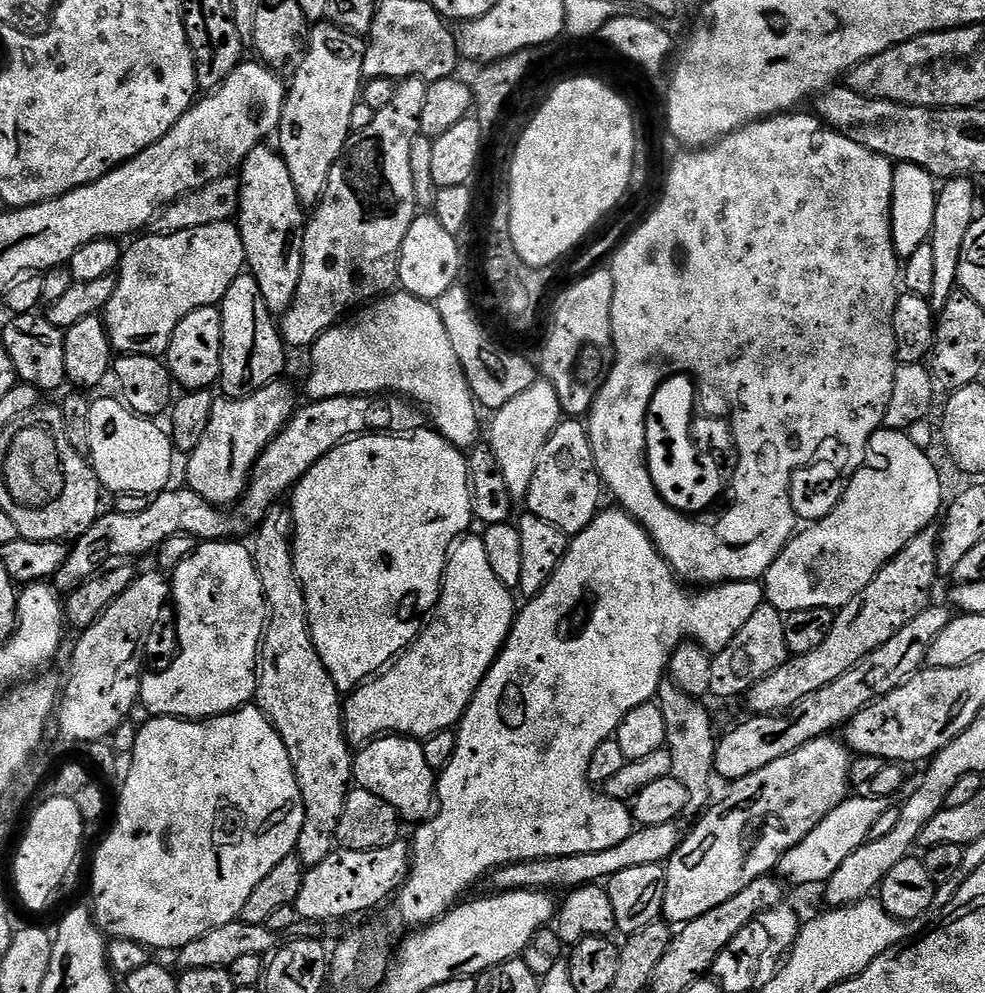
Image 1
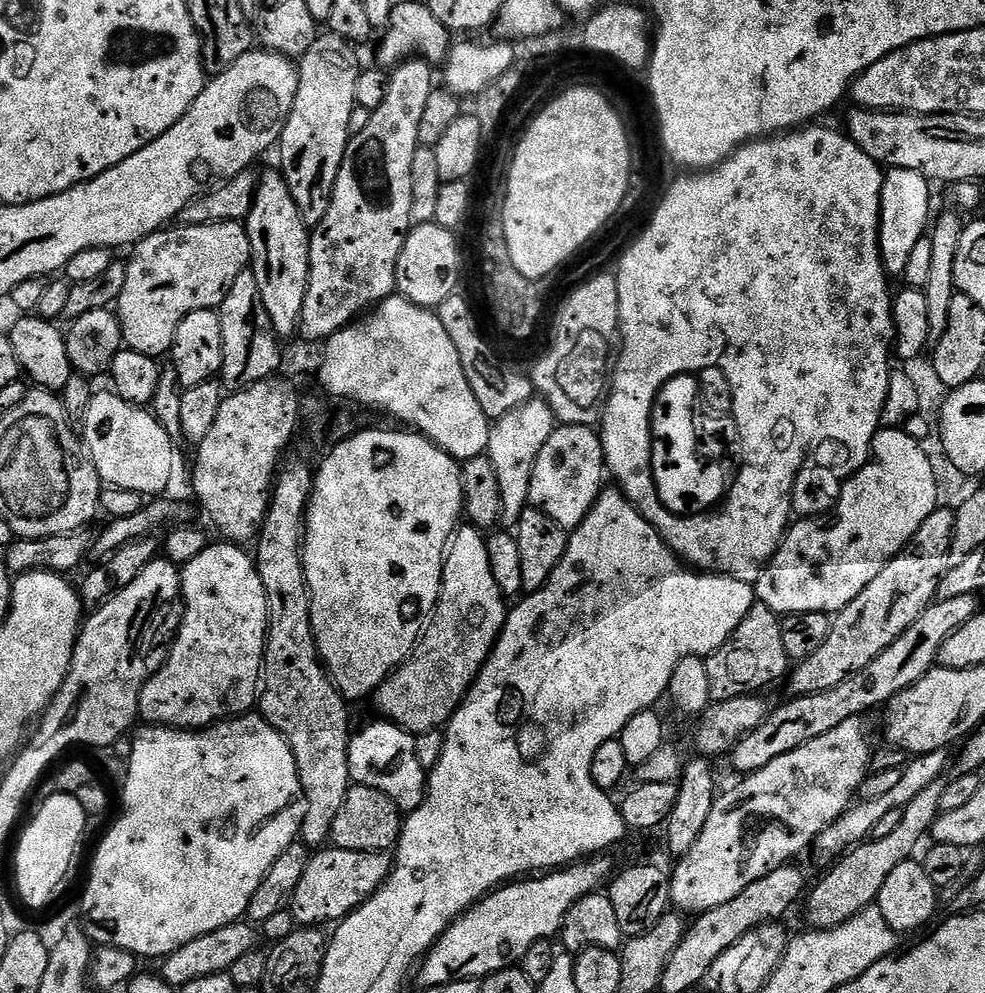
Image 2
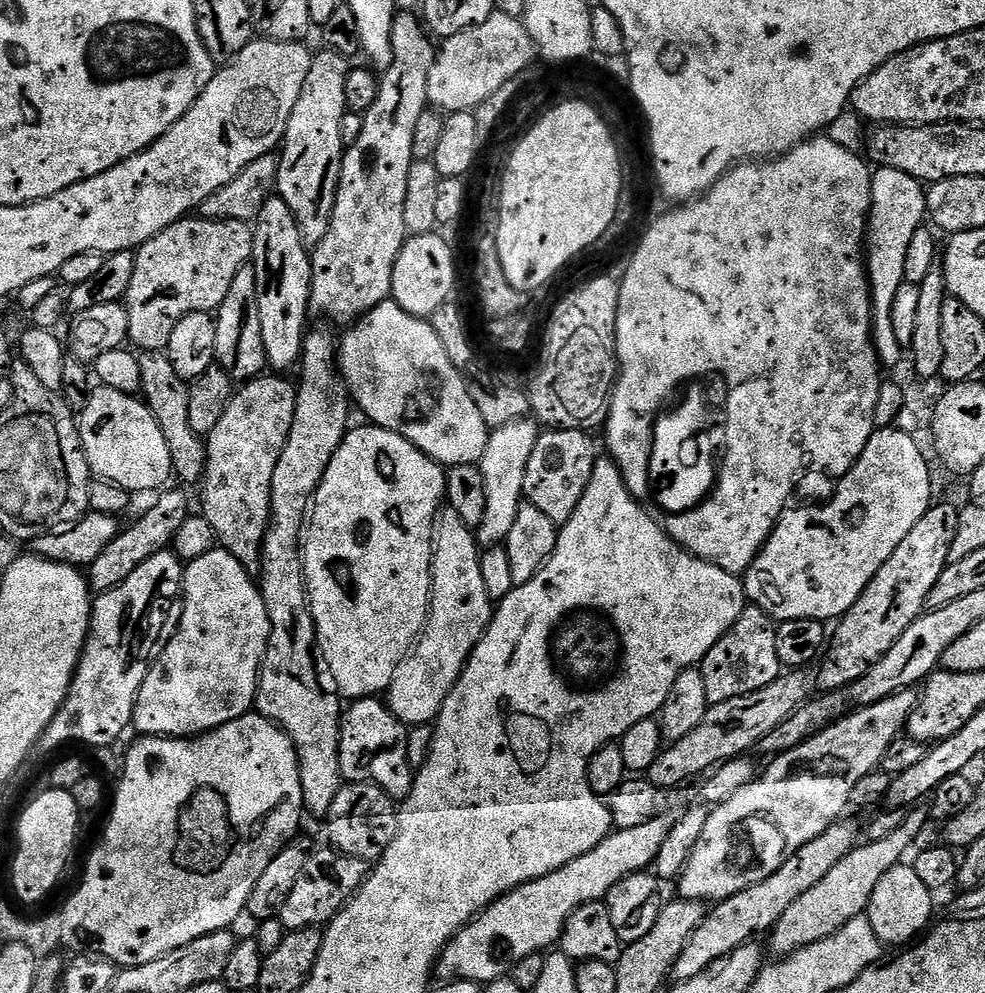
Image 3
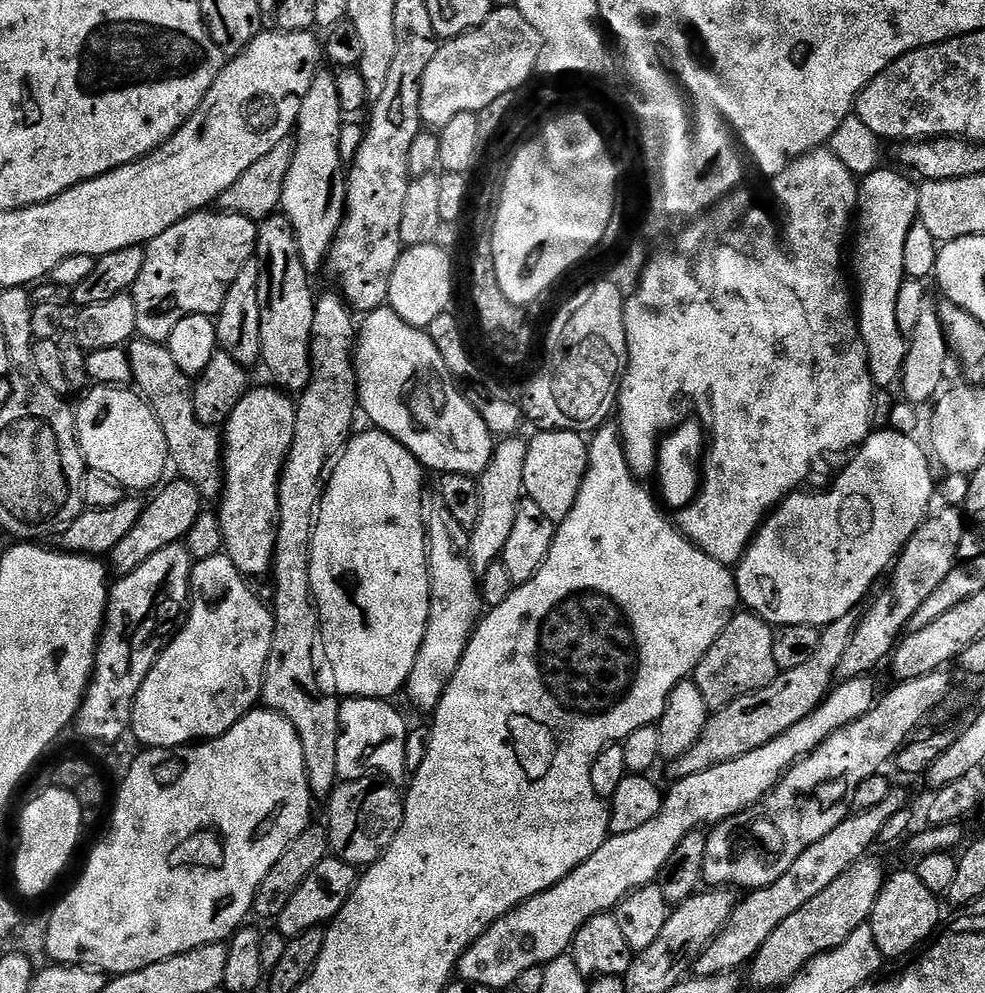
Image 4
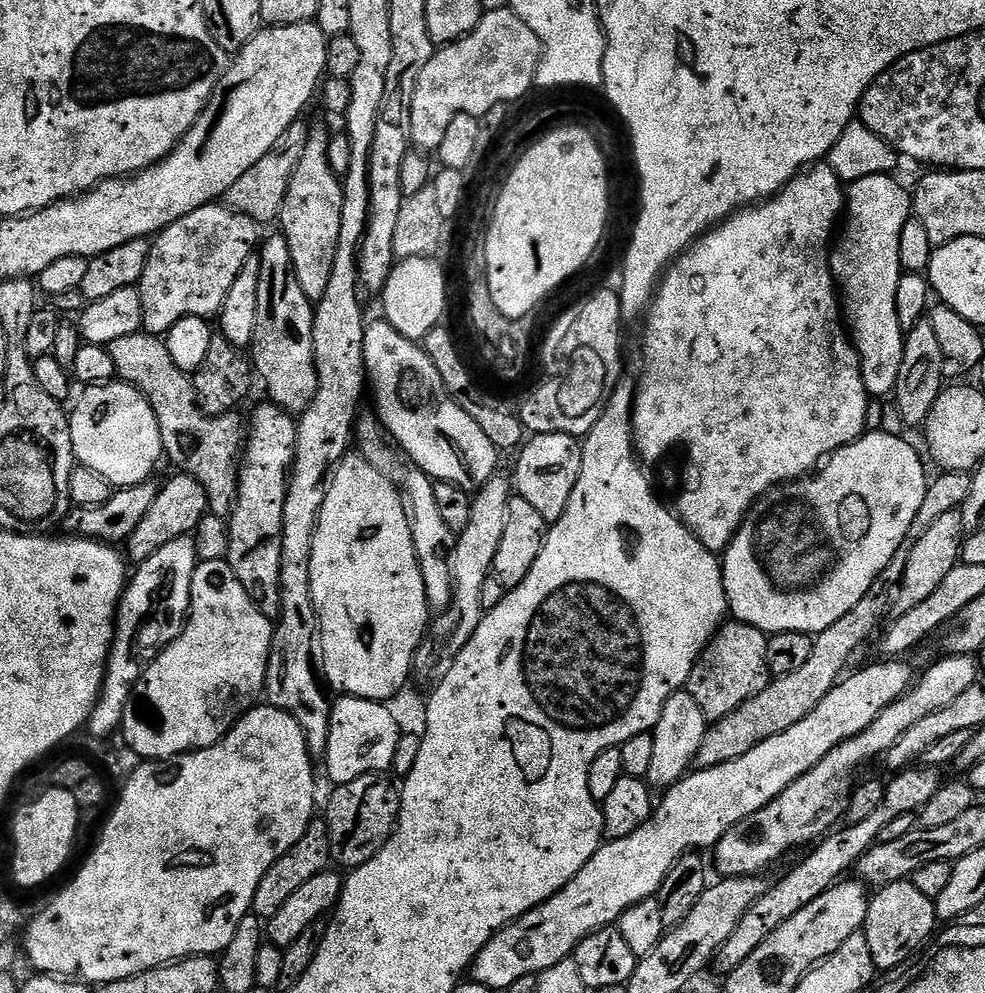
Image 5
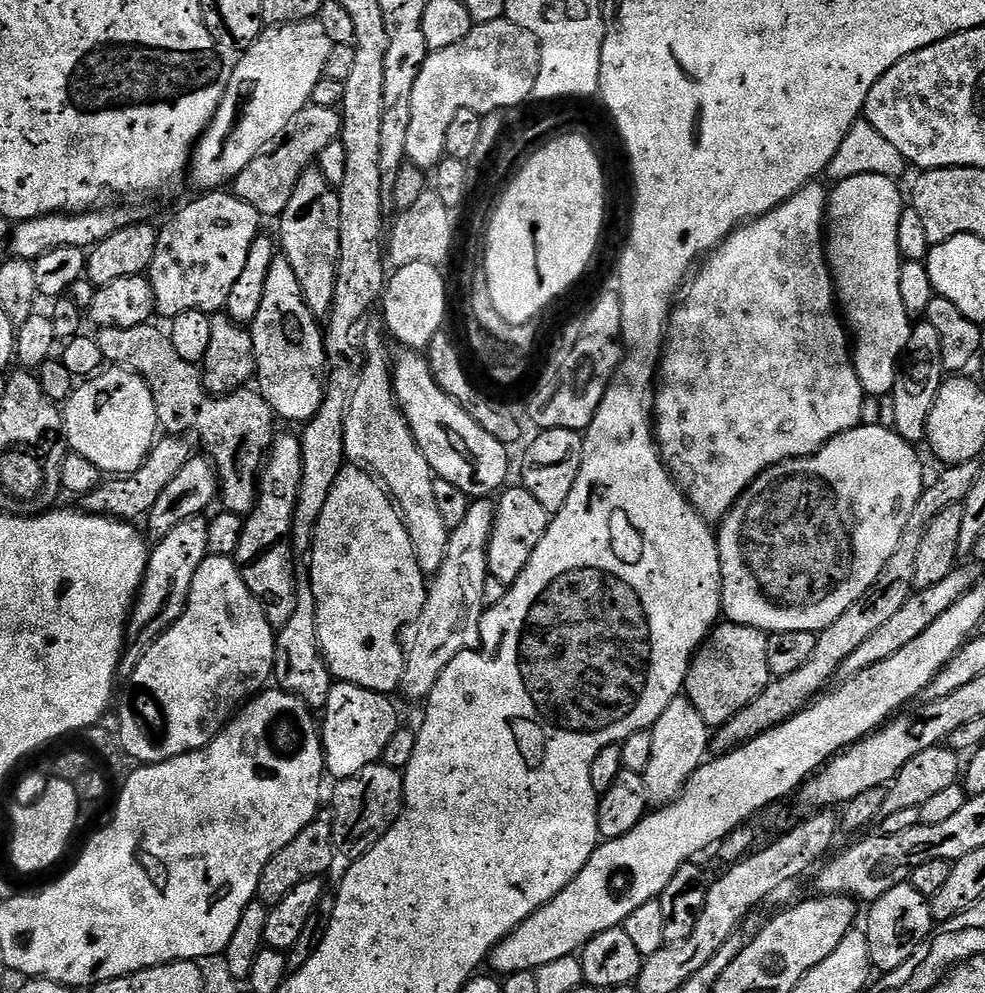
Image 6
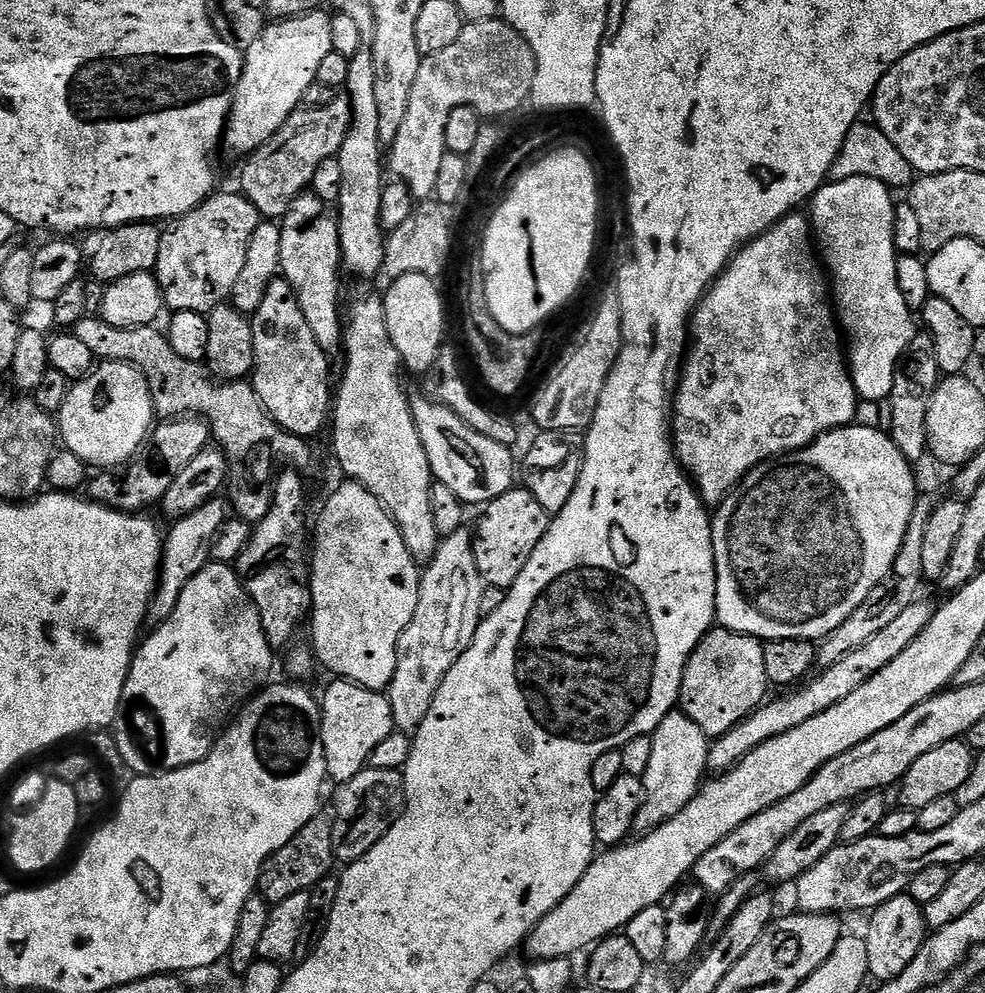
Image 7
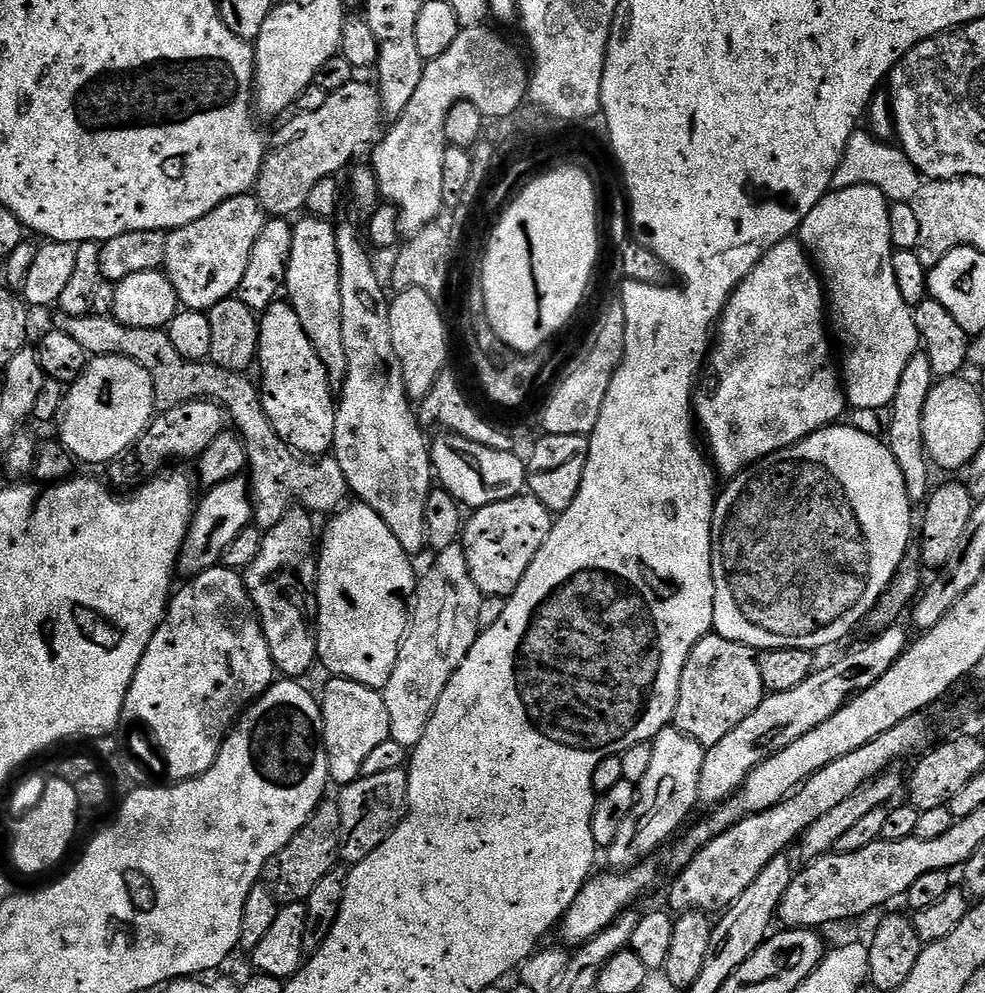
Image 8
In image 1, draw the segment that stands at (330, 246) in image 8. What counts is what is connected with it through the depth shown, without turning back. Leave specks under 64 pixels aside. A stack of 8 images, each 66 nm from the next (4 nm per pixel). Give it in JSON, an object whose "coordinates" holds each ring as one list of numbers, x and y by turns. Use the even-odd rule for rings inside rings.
{"coordinates":[[320,22,311,29,308,52,302,66,286,88,280,119,278,151,290,170,300,203,315,206,326,190,330,170,338,162,348,142,351,115,362,96,365,41,331,22]]}

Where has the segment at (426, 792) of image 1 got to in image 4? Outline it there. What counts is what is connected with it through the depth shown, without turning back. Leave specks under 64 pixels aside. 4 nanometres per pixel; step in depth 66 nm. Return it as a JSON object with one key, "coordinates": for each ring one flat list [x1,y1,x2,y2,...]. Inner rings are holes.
{"coordinates":[[357,696,345,699,340,706,340,733,338,734,337,777,341,781,378,776,400,782,406,776,406,738,410,724,395,708,395,703,386,700,371,700]]}

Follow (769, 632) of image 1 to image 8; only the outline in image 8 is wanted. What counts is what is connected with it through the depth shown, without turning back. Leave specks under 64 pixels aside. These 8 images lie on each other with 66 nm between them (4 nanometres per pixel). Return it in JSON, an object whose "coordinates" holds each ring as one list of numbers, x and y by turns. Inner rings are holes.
{"coordinates":[[715,634,702,637,690,650,686,666,682,670,674,727,703,744,705,749,709,749,720,742,730,730,734,730,734,726,738,726,750,714,754,714,754,710,758,710,766,695,762,674,758,674,756,658,757,653,745,644,730,642]]}

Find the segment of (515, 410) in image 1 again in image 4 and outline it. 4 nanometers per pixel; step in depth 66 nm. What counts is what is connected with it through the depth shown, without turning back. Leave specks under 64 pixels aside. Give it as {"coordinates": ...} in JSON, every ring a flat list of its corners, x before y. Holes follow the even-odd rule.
{"coordinates":[[519,435,501,439,492,449,492,457,486,470,478,477,482,512,478,514,478,522,470,529,466,555,471,560,472,567,480,574,503,557,506,538,510,538,510,529,514,527,514,518,522,503,528,440,520,439]]}

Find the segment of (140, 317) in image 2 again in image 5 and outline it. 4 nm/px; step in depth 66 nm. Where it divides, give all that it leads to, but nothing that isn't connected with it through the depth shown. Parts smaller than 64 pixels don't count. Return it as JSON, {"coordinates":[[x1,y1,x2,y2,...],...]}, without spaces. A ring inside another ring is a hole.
{"coordinates":[[213,202,178,218,157,232,151,241,152,249,146,258,146,270,142,270,138,285,142,298,143,331,166,334,174,322,187,316,215,317,226,302,226,294,230,294,230,286,234,286,234,278,238,278,242,266,246,266,246,258,257,251,256,231,258,225,255,220,223,203]]}

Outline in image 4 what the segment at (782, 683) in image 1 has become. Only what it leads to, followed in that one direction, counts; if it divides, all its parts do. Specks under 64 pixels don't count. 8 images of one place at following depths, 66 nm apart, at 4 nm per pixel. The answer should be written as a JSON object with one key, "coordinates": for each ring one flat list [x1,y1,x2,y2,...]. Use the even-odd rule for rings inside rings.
{"coordinates":[[943,508,925,516,892,565,887,577,888,588,882,589,880,597,867,605,868,613,859,617,850,646,846,646,846,654,842,654,838,673,841,681,875,673,875,668,891,657,914,614,918,614,918,606,930,598,946,574,956,567,965,527,966,516,960,508]]}

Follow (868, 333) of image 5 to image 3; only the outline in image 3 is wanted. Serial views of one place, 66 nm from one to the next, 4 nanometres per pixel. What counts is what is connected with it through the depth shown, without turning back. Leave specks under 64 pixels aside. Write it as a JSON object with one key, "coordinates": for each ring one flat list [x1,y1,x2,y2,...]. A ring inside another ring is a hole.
{"coordinates":[[877,167,873,171,872,205,868,211,866,233,866,267,868,285,872,291,872,341,876,347,876,357,888,370,895,370,902,359,902,346,894,334,890,310,894,310,898,286,906,283,906,249,925,223,927,210,926,188,921,181,910,178,910,174,902,174,902,170]]}

